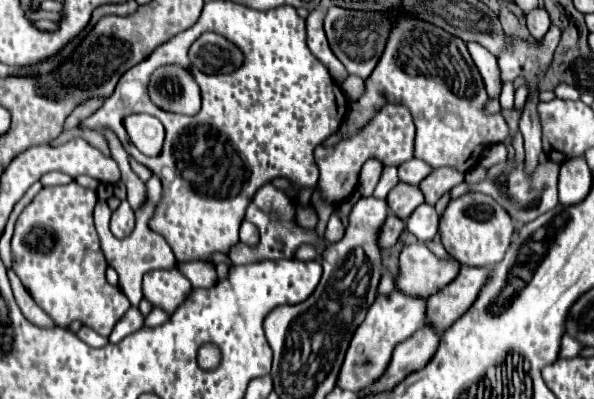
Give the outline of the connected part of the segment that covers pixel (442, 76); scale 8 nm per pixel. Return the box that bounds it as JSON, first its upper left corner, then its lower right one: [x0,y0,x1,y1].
[340,16,508,172]

